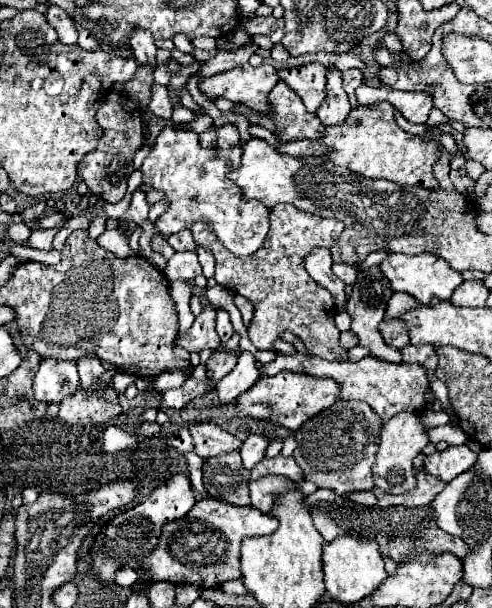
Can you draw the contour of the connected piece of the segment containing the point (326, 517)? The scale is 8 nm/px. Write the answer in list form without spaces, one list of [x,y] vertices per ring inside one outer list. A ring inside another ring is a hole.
[[[416,471],[416,479],[418,479],[418,487],[416,487],[416,491],[412,491],[412,495],[402,495],[402,497],[390,495],[390,493],[384,493],[382,489],[376,487],[374,495],[378,497],[378,501],[372,507],[354,503],[354,501],[344,499],[340,495],[336,497],[332,493],[332,489],[314,491],[312,495],[304,497],[304,503],[312,511],[314,525],[318,527],[318,533],[324,537],[326,543],[330,543],[338,535],[346,535],[346,533],[356,535],[356,537],[376,539],[380,545],[380,553],[384,557],[394,559],[396,563],[402,563],[416,549],[424,549],[424,551],[434,553],[434,555],[442,555],[442,553],[452,553],[456,557],[468,555],[470,549],[468,549],[467,544],[462,539],[442,531],[434,521],[432,501],[440,491],[444,491],[446,483],[436,479],[434,475],[424,473],[424,471],[422,473]]]

